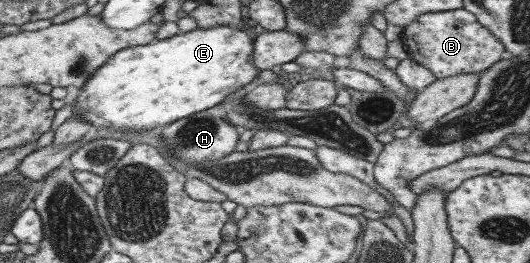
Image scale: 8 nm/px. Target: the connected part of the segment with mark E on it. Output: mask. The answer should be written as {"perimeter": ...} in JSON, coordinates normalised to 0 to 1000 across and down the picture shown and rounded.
{"perimeter":[[[406,99],[392,110],[374,106],[358,125],[340,125],[330,141],[281,160],[279,171],[234,186],[208,217],[208,232],[200,232],[200,247],[177,274],[158,316],[142,395],[145,441],[183,487],[275,498],[396,414],[487,297],[492,266],[475,243],[479,148],[483,137],[466,114]]]}

